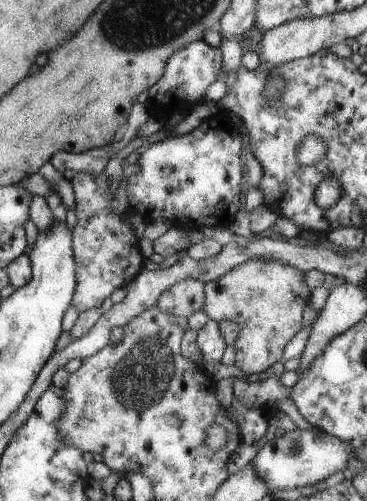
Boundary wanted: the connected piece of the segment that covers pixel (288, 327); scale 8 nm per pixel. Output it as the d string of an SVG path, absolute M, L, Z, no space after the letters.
M245 261L237 267L228 270L222 277L209 281L205 286L205 300L201 311L208 319L221 321L233 321L239 327L239 335L233 343L235 351L234 366L238 367L244 374L262 373L274 363L282 360L282 353L295 333L301 328L303 309L309 303L310 291L303 283L303 272L287 263L279 261Z

